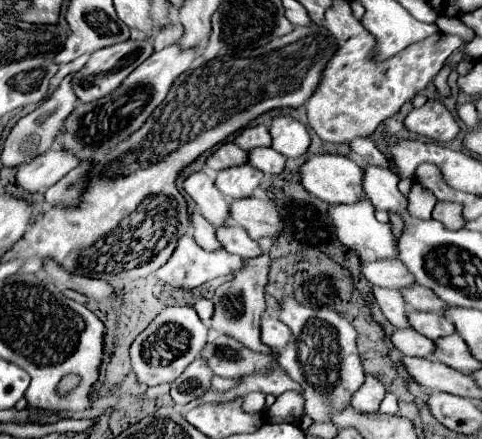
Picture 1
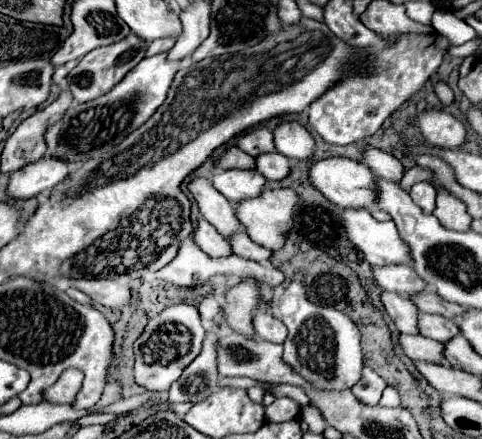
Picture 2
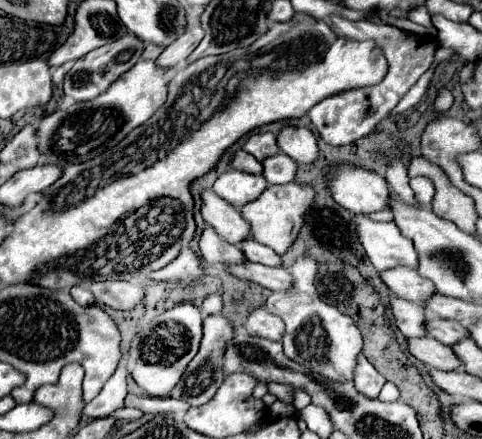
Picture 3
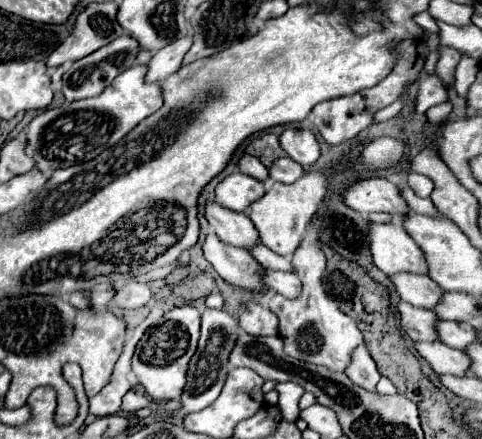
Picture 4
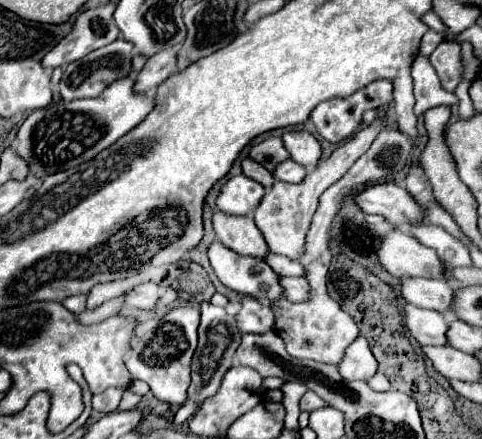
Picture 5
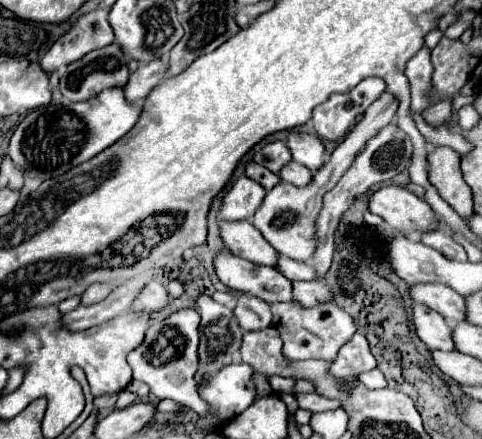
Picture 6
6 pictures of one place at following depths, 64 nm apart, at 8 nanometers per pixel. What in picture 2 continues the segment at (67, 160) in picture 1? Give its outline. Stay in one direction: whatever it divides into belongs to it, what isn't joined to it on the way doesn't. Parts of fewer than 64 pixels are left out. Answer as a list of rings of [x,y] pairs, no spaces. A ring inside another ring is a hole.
[[[54,156],[40,158],[38,162],[32,162],[10,176],[8,194],[14,198],[30,198],[40,194],[42,190],[56,186],[70,174],[68,164],[68,160],[58,160]]]

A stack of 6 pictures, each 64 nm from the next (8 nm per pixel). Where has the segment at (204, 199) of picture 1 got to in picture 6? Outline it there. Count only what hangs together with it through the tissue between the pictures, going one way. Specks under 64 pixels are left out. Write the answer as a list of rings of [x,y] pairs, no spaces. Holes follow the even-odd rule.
[[[238,220],[238,222],[220,222],[220,238],[224,246],[254,264],[264,264],[264,266],[276,266],[278,254],[276,250],[264,240],[264,236],[252,228],[248,220]]]

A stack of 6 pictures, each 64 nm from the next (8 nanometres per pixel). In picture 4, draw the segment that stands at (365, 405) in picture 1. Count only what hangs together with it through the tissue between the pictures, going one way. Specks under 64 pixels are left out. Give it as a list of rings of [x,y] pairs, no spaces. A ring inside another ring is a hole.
[[[360,344],[356,352],[352,352],[352,364],[348,366],[346,376],[352,378],[352,382],[358,384],[360,388],[366,388],[368,392],[376,392],[380,372],[376,370],[376,364],[370,360],[370,354],[364,344]]]

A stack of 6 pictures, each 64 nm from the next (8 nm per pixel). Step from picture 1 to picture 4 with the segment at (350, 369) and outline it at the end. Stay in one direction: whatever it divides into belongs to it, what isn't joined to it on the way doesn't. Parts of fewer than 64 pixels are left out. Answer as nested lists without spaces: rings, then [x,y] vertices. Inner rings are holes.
[[[318,212],[310,230],[304,236],[304,242],[300,244],[300,248],[294,252],[294,258],[292,258],[294,272],[302,282],[300,296],[284,298],[280,294],[274,294],[268,302],[268,308],[280,320],[280,338],[282,340],[286,338],[284,352],[288,356],[302,358],[304,362],[318,364],[318,366],[324,366],[332,372],[344,374],[346,366],[350,364],[354,348],[362,344],[362,332],[358,330],[356,322],[350,316],[346,316],[344,312],[338,310],[336,299],[332,299],[331,295],[325,290],[323,279],[326,260],[324,260],[324,254],[322,254],[318,240],[316,240],[318,232],[320,232],[322,214],[324,212]]]

